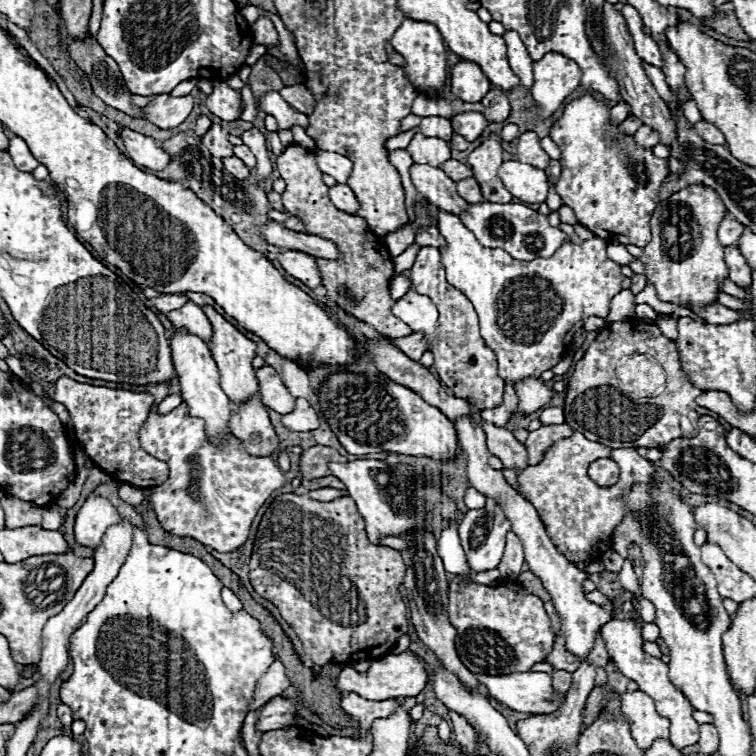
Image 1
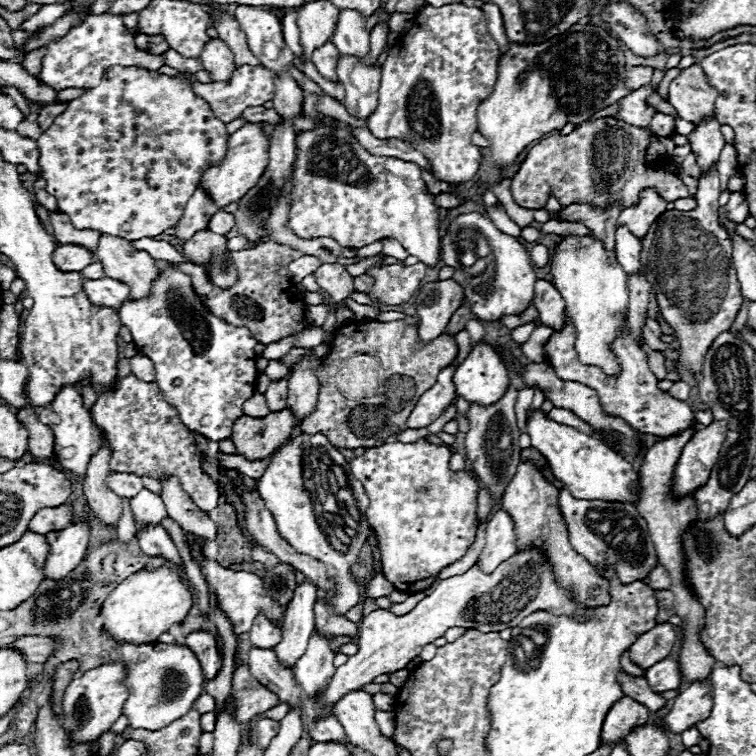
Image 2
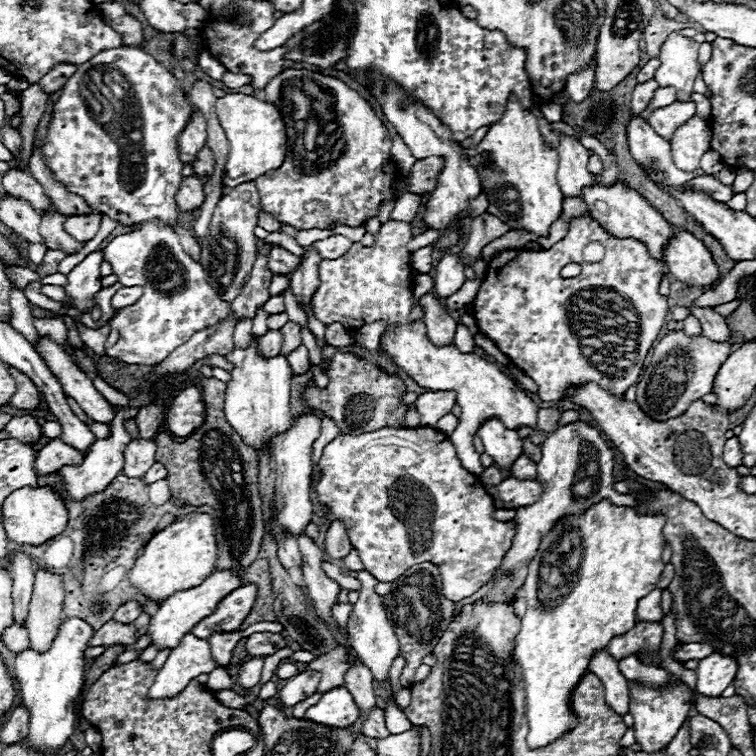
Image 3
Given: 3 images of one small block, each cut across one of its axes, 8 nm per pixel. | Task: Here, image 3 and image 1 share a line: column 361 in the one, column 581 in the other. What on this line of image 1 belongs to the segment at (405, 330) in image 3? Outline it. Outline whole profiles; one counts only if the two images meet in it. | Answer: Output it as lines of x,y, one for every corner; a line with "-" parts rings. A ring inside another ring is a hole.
428,204
432,218
440,230
440,236
446,240
446,246
440,248
442,266
446,270
446,280
462,290
466,298
474,304
480,318
480,334
488,348
494,350
498,358
498,374
506,382
518,382
526,376
540,376
544,370
554,368
566,348
570,346
574,334
584,326
584,320
590,316
608,316
610,300
622,290
624,276
620,274
620,264
608,260
604,240
592,238
588,244
564,244
550,258
536,258
530,262
514,260
508,252
482,246
474,234
460,222
458,216
438,210
434,204

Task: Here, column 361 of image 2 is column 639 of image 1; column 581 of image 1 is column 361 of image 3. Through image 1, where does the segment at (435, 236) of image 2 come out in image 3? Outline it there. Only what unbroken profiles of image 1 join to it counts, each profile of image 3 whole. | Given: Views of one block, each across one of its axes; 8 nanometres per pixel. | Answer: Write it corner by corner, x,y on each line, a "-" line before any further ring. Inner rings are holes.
290,68
268,82
264,98
280,108
288,134
284,164
254,180
262,208
276,216
276,220
296,228
326,228
334,220
348,226
360,226
366,218
378,214
378,204
382,200
396,200
392,182
398,178
398,168
392,164
390,156
390,134
370,102
358,96
358,92
334,76
324,76
306,68

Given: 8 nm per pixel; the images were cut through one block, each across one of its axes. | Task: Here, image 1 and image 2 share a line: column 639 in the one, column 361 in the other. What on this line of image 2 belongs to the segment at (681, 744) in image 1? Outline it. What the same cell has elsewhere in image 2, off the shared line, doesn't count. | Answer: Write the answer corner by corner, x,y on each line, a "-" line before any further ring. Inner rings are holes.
526,548
504,560
494,572
486,574
476,562
464,574
442,580
436,590
420,600
408,614
396,616
388,610
374,610
360,620
360,632
356,638
358,652
348,658
346,664
336,668
322,700
318,702
326,714
332,714
332,704
350,690
360,690
362,684
370,684
376,676
404,670
406,664
422,652
424,644
444,636
448,628
478,628
482,632
500,632
514,628
520,620
534,610
554,610
554,614
574,614
576,606
564,594
564,588
556,584
550,560
542,550

